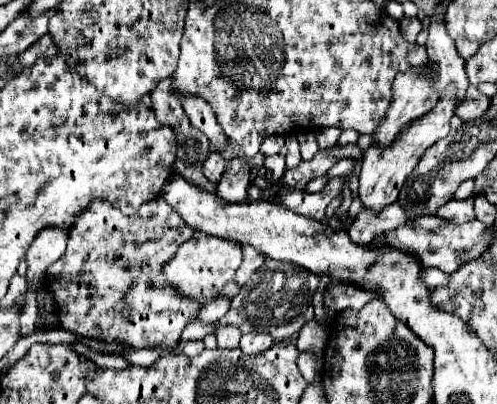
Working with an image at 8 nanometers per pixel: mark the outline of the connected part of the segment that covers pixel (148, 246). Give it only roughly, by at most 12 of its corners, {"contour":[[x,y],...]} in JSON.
{"contour":[[160,197],[96,199],[46,273],[60,325],[174,347],[202,305],[162,265],[194,235]]}

